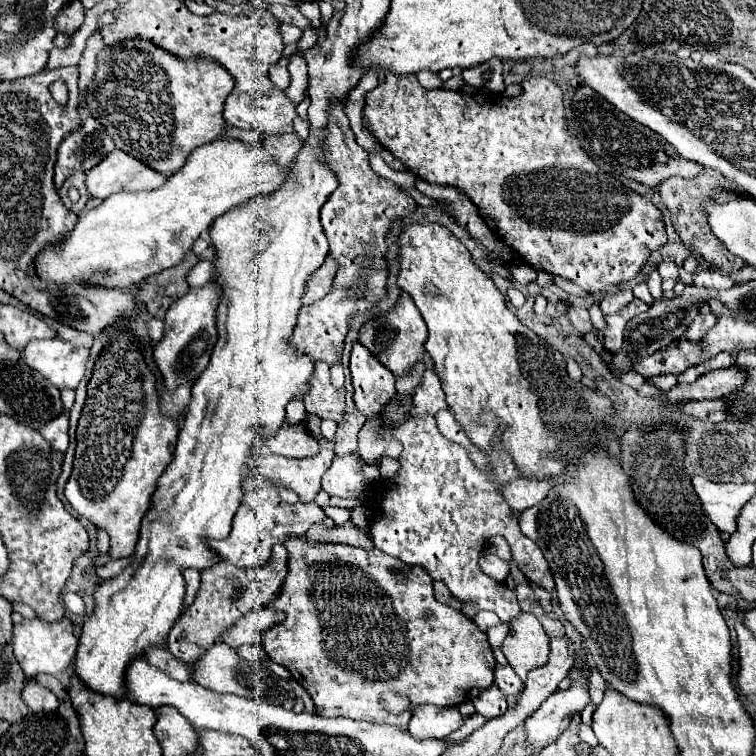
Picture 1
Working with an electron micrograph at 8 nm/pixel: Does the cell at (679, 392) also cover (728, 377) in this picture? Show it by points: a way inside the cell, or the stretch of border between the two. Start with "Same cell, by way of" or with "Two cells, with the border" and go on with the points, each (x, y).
Same cell, by way of (703, 382)

